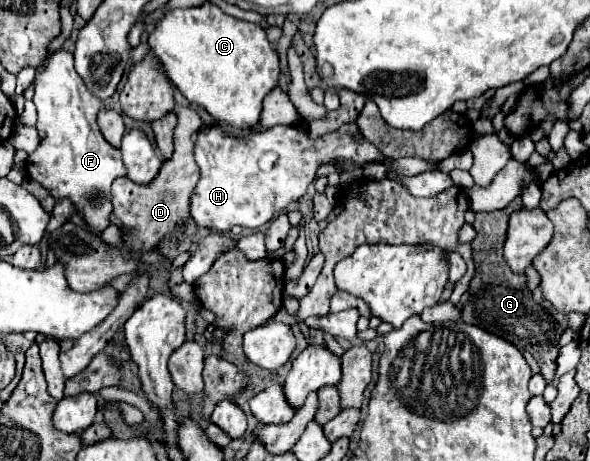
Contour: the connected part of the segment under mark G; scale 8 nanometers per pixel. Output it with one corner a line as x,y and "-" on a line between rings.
516,197
506,209
498,211
482,211
476,213
474,229
478,237
470,243
474,249
474,263
476,275
470,283
470,299
462,307
462,321
482,327
516,347
526,347
540,365
540,373
556,371
556,357
558,357
558,337
562,335
560,325
546,313
538,303
532,301
530,291
526,287
526,275
516,275
510,271
502,257
502,245
506,239
506,225
512,211
522,209
522,199

